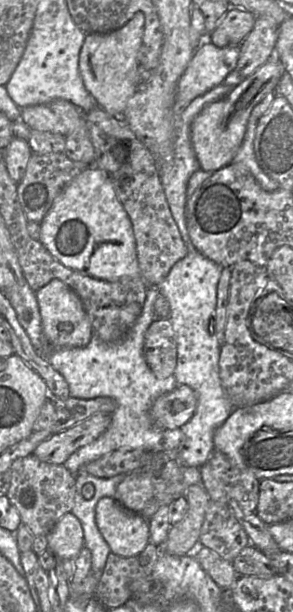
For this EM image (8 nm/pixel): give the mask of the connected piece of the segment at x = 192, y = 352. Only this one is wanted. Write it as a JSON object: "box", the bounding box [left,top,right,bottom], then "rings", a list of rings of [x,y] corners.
{"box":[157,243,235,467],"rings":[[[188,243],[188,254],[171,268],[157,287],[170,303],[170,320],[176,332],[176,382],[178,385],[190,386],[198,397],[194,415],[180,428],[183,441],[179,457],[186,465],[192,467],[200,467],[207,463],[214,448],[213,437],[216,429],[235,410],[221,384],[219,373],[221,347],[216,335],[216,304],[222,269],[222,266]]]}

